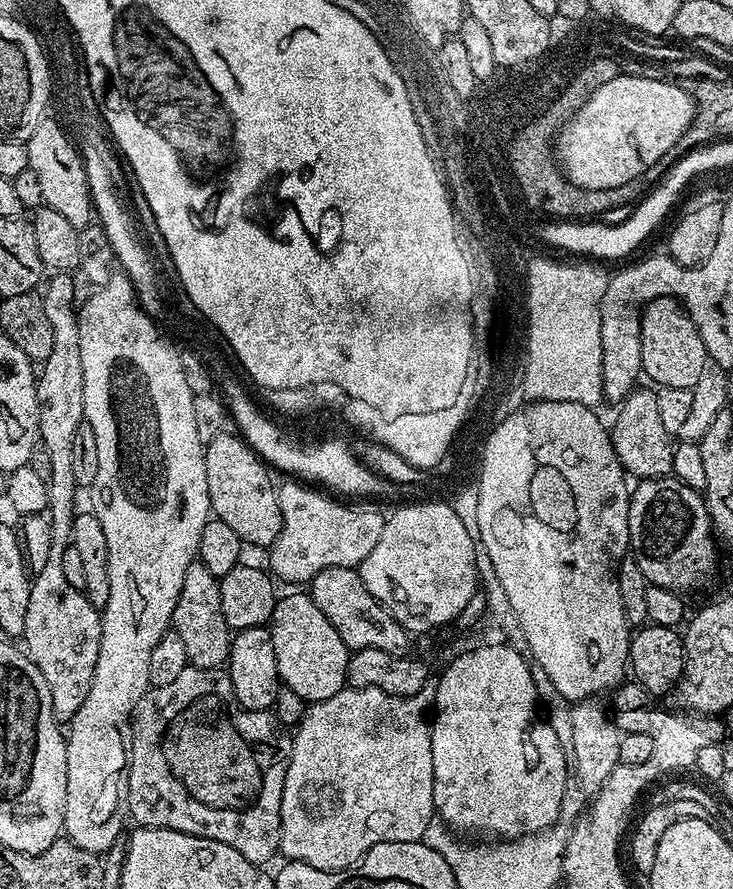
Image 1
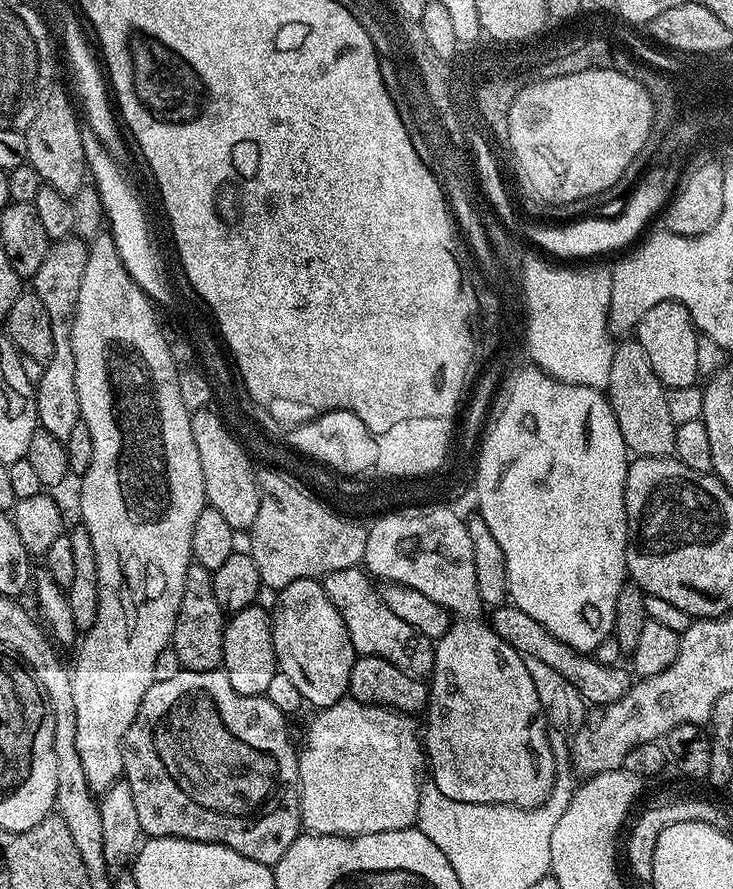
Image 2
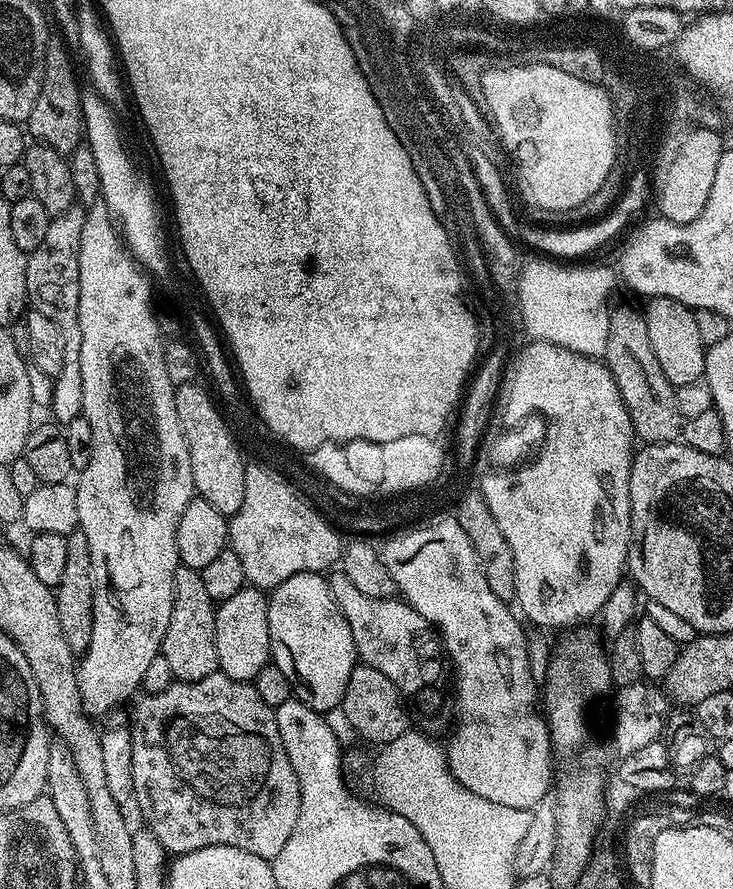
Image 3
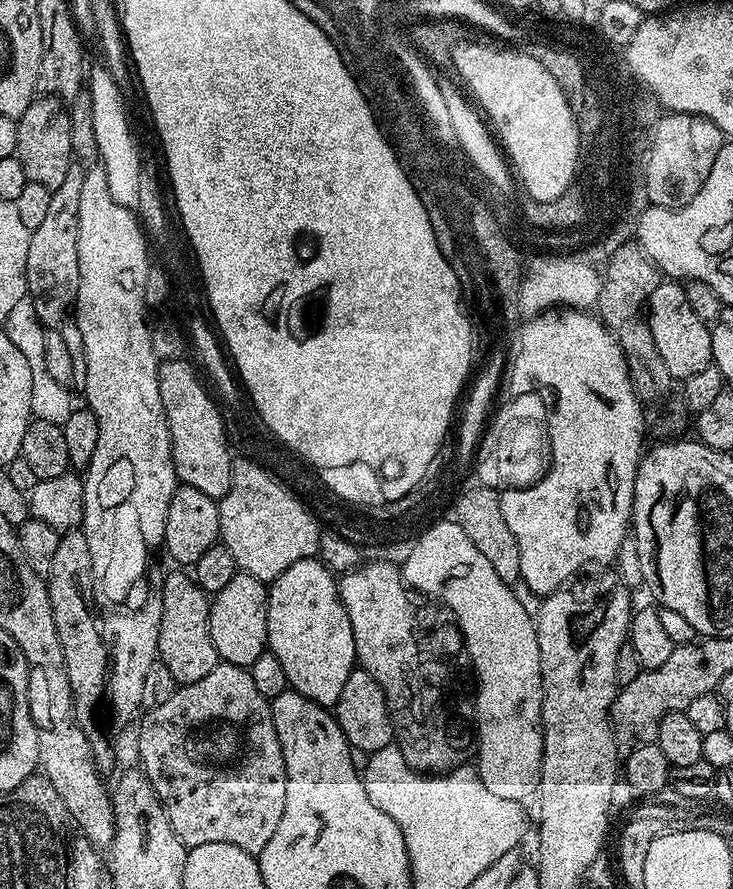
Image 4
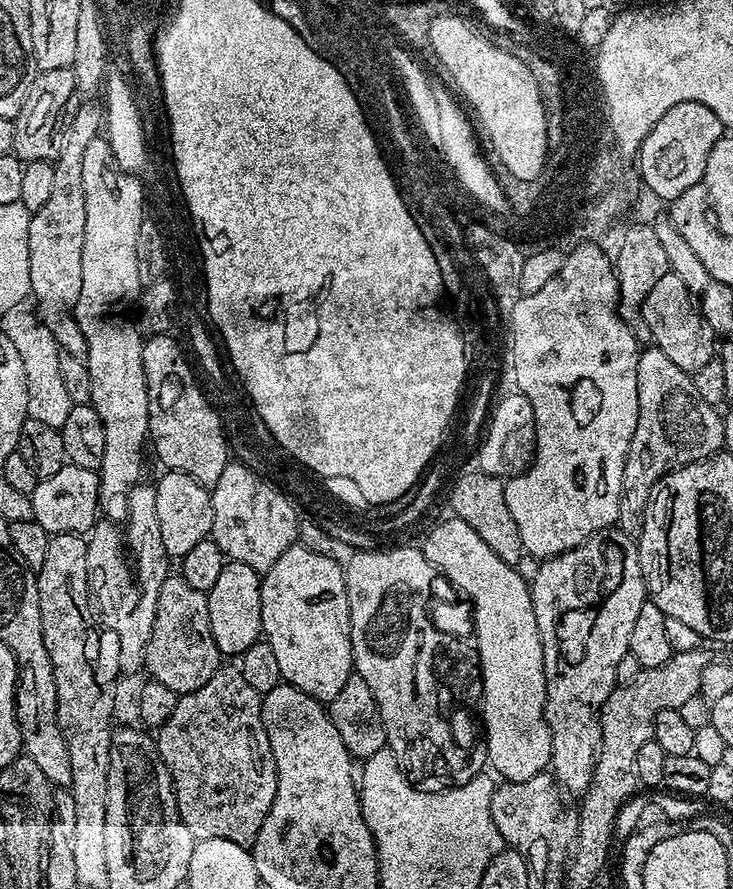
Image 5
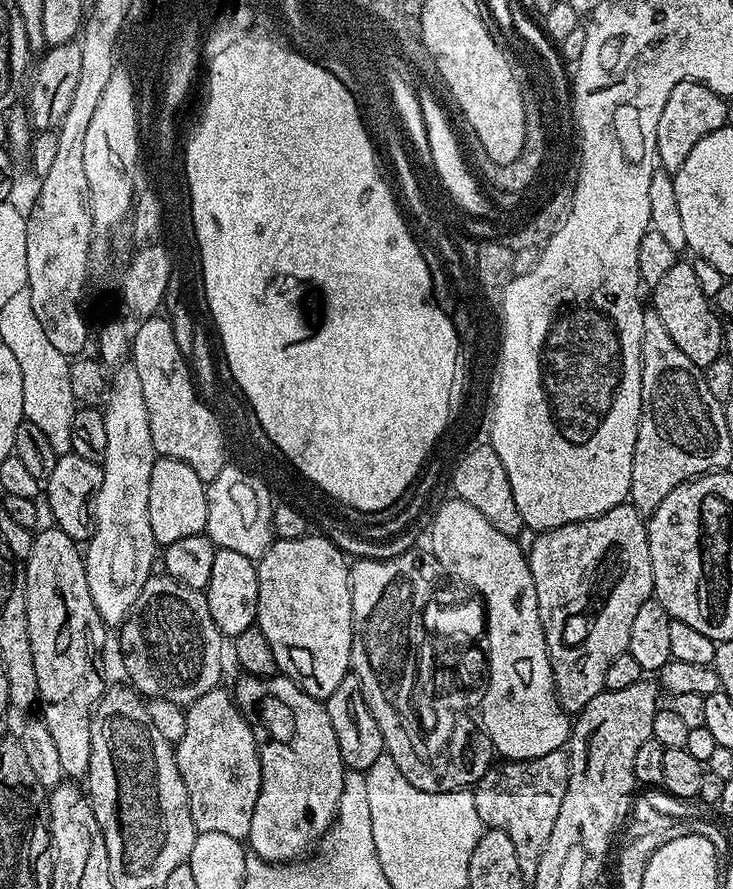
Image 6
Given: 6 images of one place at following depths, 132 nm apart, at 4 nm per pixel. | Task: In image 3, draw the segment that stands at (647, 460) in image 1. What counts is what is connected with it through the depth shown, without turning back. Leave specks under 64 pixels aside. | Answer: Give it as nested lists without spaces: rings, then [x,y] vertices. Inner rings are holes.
[[[620,304],[608,314],[608,337],[602,357],[622,394],[622,402],[630,414],[632,431],[641,436],[644,444],[671,444],[681,435],[682,417],[678,414],[678,402],[674,402],[676,389],[662,374],[658,358],[650,346],[650,334],[646,330],[646,318],[638,307]]]

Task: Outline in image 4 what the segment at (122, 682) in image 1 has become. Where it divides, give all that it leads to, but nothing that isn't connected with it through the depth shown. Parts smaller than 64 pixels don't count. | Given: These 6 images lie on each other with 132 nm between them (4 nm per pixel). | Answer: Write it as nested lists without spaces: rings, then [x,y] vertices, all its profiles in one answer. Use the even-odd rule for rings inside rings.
[[[92,166],[87,169],[82,178],[82,191],[78,202],[78,294],[74,305],[74,323],[78,334],[82,334],[82,346],[86,354],[86,382],[82,386],[82,392],[86,399],[86,407],[98,418],[98,446],[94,449],[94,458],[90,458],[90,466],[83,473],[84,482],[84,523],[82,530],[86,534],[86,543],[90,546],[90,558],[92,559],[92,590],[97,601],[104,604],[116,604],[112,606],[128,606],[133,603],[136,595],[139,597],[146,588],[146,577],[150,567],[148,555],[152,547],[159,545],[164,538],[164,523],[166,522],[166,510],[170,508],[170,498],[178,487],[174,462],[172,461],[172,447],[170,446],[170,430],[166,426],[166,410],[162,410],[162,394],[158,394],[158,361],[152,349],[152,333],[150,324],[144,321],[146,305],[144,303],[144,291],[146,290],[146,278],[150,261],[148,261],[149,241],[146,239],[145,229],[133,209],[119,205],[110,194],[107,182],[106,170],[102,166]]]

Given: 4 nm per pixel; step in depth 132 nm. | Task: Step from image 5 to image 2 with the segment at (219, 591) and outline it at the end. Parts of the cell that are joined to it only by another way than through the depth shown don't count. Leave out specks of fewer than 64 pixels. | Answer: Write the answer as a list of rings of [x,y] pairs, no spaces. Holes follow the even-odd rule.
[[[257,602],[231,613],[224,625],[222,671],[230,678],[230,686],[234,686],[238,694],[247,696],[265,695],[278,670],[272,637],[272,612],[264,609],[262,604]]]

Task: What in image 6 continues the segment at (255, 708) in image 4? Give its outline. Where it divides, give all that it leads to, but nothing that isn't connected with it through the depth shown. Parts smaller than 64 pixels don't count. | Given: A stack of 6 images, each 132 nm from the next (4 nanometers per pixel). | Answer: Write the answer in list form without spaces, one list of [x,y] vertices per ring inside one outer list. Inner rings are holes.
[[[224,686],[211,688],[186,708],[186,734],[174,746],[178,774],[182,774],[182,786],[186,786],[186,798],[190,806],[190,818],[197,833],[226,834],[229,838],[244,842],[250,834],[250,822],[254,818],[254,806],[258,806],[258,794],[262,784],[260,755],[252,728],[236,704],[236,697]]]

